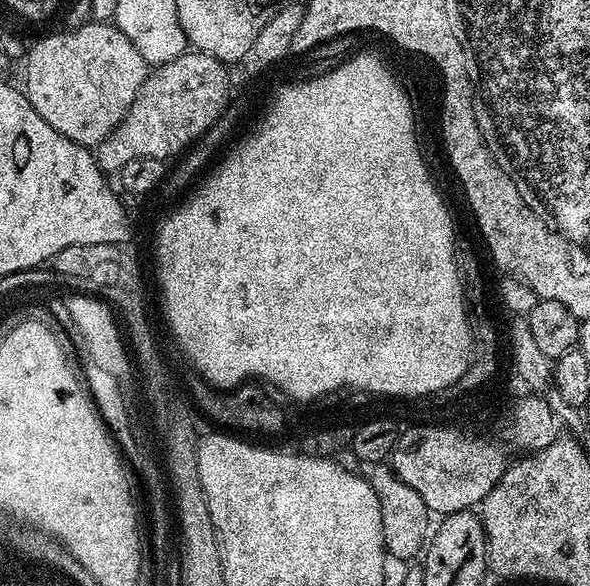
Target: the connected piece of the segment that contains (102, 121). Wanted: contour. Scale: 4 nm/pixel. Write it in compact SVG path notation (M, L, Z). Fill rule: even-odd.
M88 21L74 31L61 31L58 35L49 35L28 48L23 60L25 66L25 96L31 101L35 113L71 141L81 147L95 149L123 121L131 109L139 89L147 74L145 58L131 45L123 32L109 21Z

